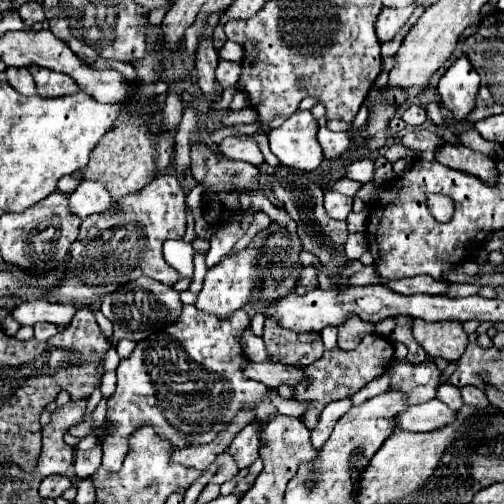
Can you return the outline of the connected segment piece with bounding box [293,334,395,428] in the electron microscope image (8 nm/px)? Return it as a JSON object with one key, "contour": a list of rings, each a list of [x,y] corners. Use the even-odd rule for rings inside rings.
{"contour":[[[367,334],[359,346],[355,350],[341,350],[341,348],[331,348],[331,350],[325,350],[323,356],[313,362],[313,366],[295,366],[299,370],[305,372],[305,380],[301,380],[297,386],[295,386],[295,400],[301,400],[301,402],[307,402],[309,408],[305,410],[305,426],[307,428],[313,428],[319,420],[319,414],[321,410],[333,402],[333,400],[341,400],[341,398],[349,398],[353,396],[355,392],[359,392],[365,384],[369,384],[371,380],[379,378],[391,364],[391,360],[395,358],[395,348],[393,344],[385,338],[385,336],[379,336],[379,334]]]}

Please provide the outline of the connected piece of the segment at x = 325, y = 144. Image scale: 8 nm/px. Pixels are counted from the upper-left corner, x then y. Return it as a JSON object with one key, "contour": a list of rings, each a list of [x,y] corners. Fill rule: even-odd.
{"contour":[[[327,126],[321,128],[321,148],[327,160],[341,158],[347,152],[349,144],[351,140],[347,132],[331,132]]]}

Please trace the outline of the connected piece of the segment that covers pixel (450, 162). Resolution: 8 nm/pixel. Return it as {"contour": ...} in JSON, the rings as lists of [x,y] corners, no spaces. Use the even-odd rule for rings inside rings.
{"contour":[[[445,144],[435,154],[435,158],[453,170],[473,174],[475,178],[479,178],[481,182],[487,182],[489,186],[497,184],[499,172],[497,172],[495,160],[491,160],[489,156],[475,152],[463,144]]]}

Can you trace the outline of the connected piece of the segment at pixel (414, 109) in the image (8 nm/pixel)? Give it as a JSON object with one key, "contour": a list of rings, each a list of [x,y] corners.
{"contour":[[[409,106],[409,108],[405,108],[405,112],[403,112],[403,122],[405,124],[409,124],[409,126],[421,126],[425,120],[427,120],[427,114],[425,114],[425,110],[421,108],[421,106]]]}

